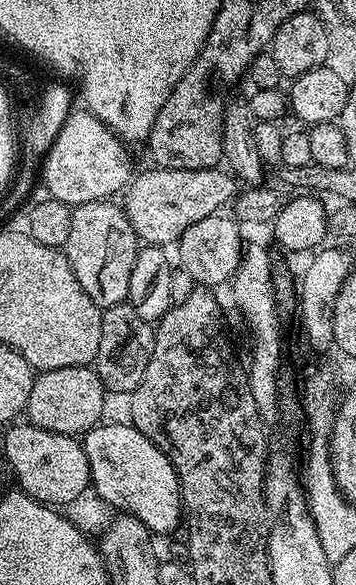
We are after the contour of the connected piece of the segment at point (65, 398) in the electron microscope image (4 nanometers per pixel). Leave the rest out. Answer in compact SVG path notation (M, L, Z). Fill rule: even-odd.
M90 365L60 367L39 372L32 383L32 395L28 395L25 416L29 424L44 431L56 431L69 437L85 435L102 421L107 389Z

